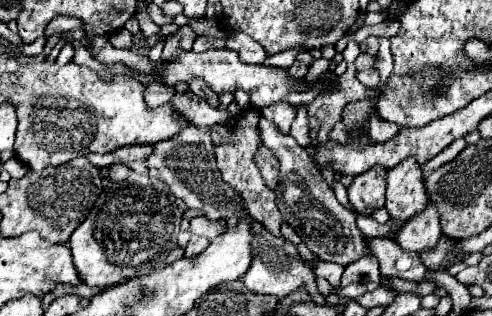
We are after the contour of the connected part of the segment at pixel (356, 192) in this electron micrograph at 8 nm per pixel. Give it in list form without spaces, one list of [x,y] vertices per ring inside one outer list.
[[[370,168],[354,178],[354,182],[348,186],[348,200],[354,212],[370,216],[374,210],[384,206],[384,176],[384,168]]]

